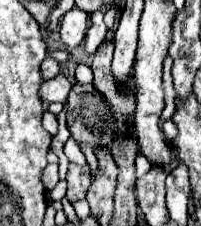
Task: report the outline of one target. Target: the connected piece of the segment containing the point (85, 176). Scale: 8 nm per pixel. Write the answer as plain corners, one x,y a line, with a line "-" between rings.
69,163
69,171
67,171
67,183
69,183
67,197
69,197
69,201
85,199
85,193
87,193
87,189
89,189
89,185
91,185
89,173
91,173
89,165
79,167
79,165
75,165
75,163

